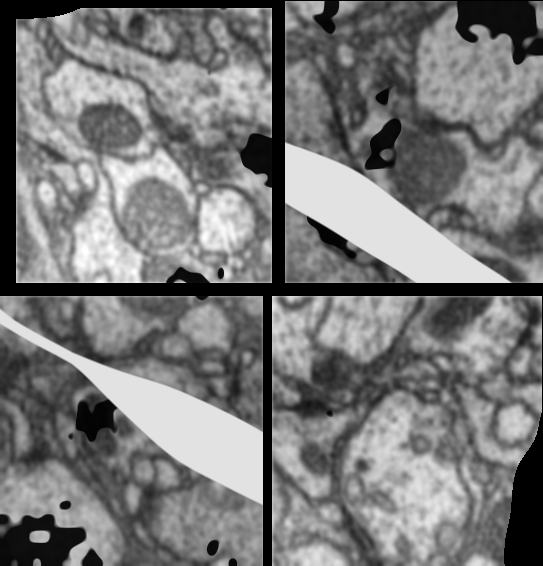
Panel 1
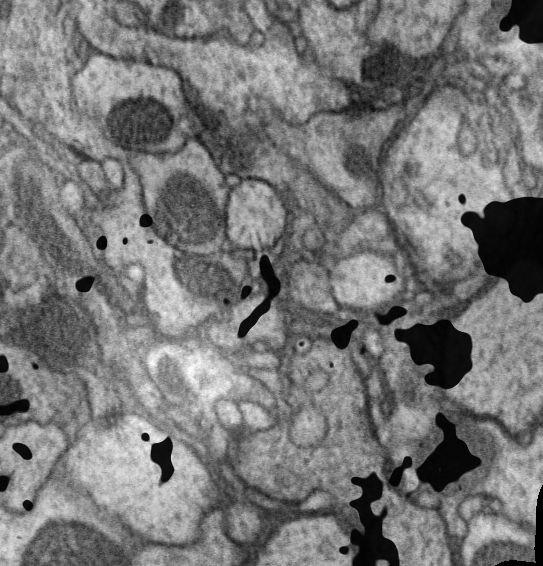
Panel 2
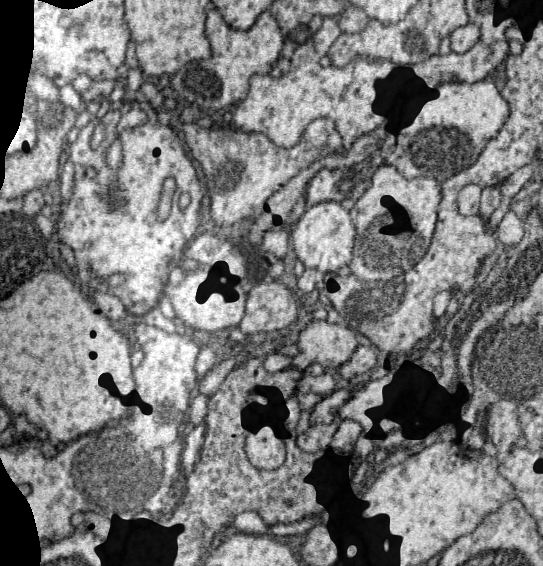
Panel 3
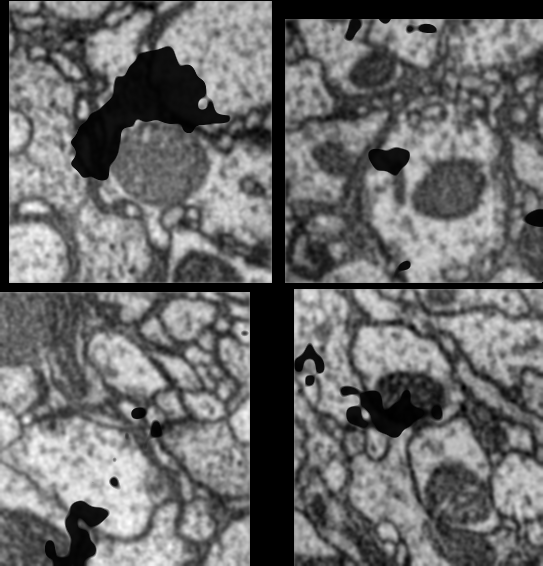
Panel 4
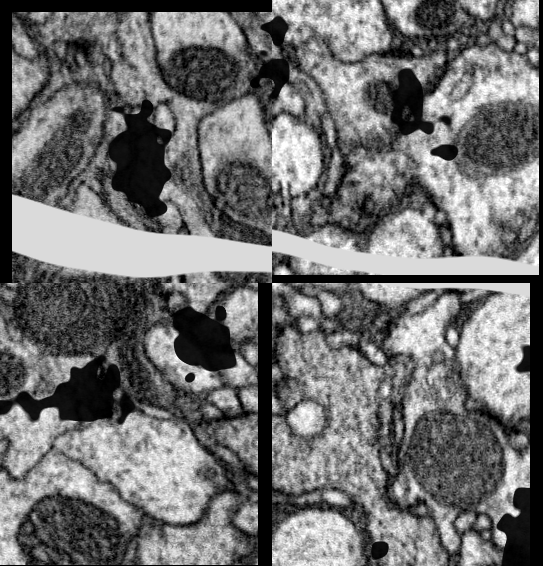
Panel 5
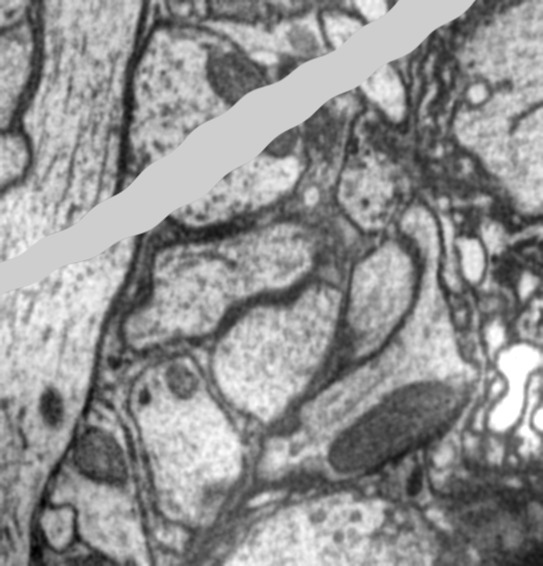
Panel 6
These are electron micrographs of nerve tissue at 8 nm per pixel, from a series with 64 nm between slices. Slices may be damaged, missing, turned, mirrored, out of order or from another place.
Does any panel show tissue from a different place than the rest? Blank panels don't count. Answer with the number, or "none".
6

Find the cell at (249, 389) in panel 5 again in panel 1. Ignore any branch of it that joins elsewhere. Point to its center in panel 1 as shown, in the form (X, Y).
(168, 477)

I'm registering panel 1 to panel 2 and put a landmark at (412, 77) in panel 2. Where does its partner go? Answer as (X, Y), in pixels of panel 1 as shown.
(361, 381)

